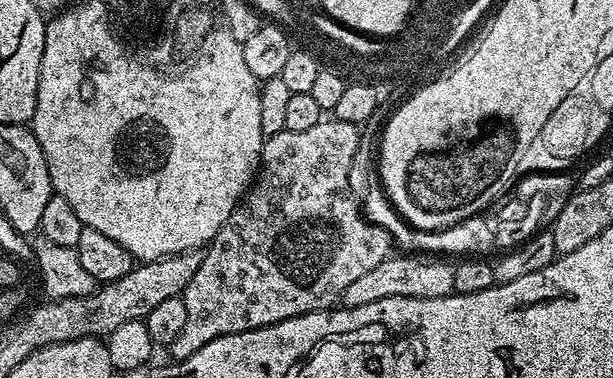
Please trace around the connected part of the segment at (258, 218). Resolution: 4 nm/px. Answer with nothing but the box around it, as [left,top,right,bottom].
[167,117,390,362]

